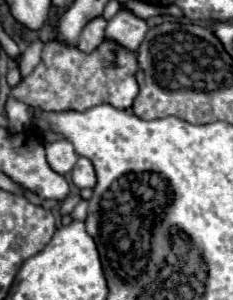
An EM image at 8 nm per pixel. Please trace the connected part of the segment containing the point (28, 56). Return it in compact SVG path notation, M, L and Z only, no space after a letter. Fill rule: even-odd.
M36 40L28 44L26 51L21 55L19 63L21 79L26 78L28 74L32 73L35 66L40 63L43 45L41 40Z

